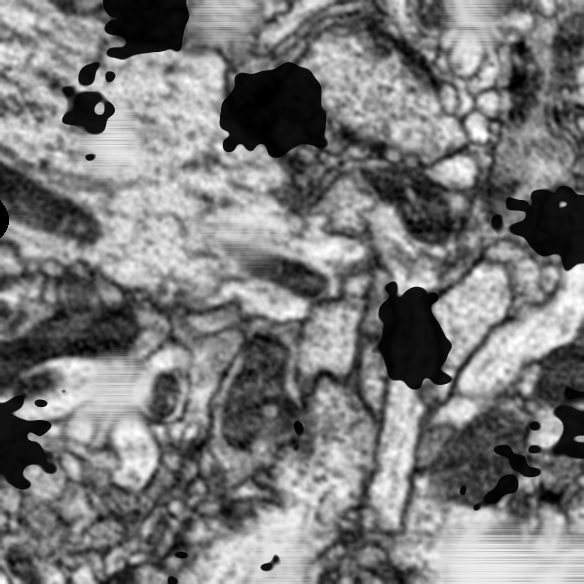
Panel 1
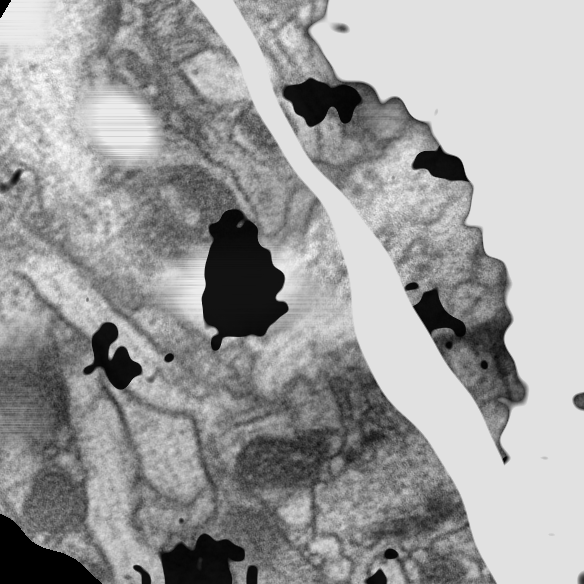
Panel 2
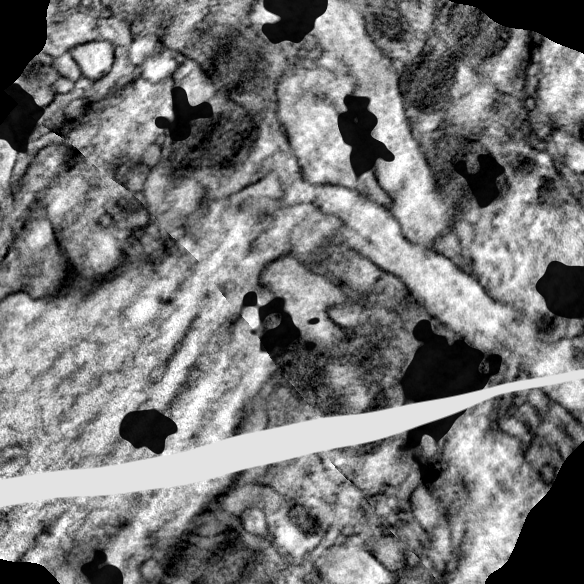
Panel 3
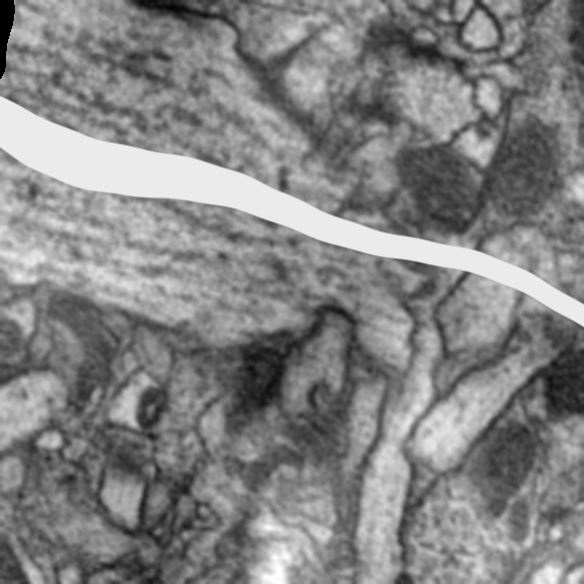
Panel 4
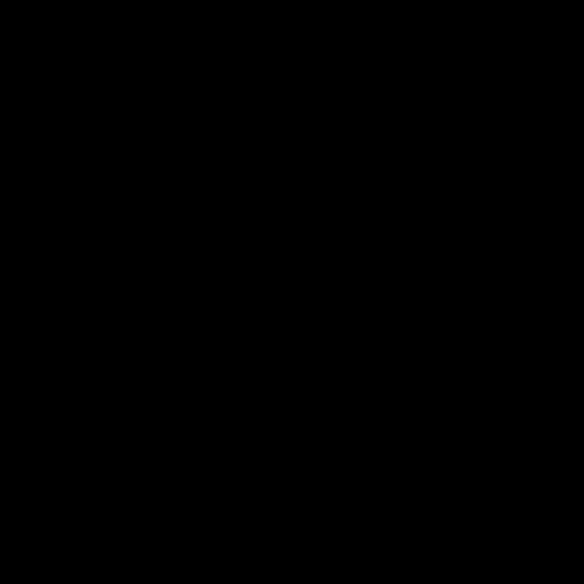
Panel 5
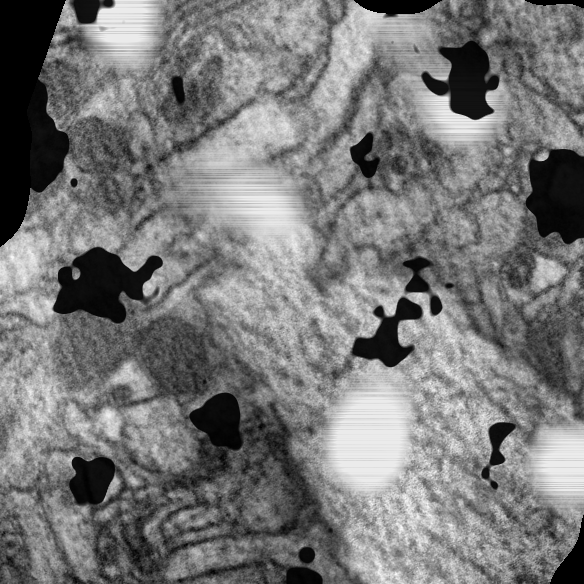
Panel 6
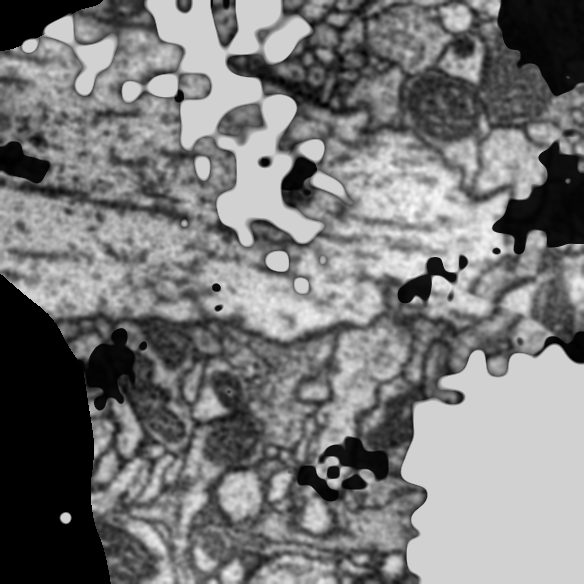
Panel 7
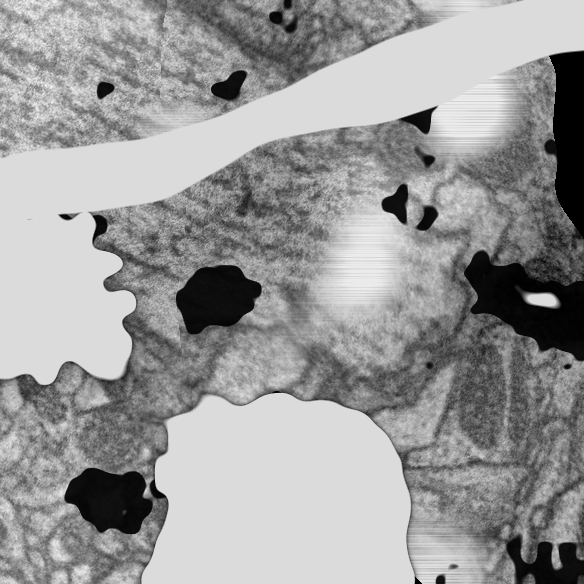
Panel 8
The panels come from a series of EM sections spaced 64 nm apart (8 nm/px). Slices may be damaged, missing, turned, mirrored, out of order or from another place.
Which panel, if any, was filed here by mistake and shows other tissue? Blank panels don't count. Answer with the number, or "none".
none

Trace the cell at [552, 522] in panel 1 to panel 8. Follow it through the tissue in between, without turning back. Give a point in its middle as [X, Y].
[540, 518]

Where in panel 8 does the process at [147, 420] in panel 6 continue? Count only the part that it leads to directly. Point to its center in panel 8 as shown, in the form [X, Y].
[379, 3]

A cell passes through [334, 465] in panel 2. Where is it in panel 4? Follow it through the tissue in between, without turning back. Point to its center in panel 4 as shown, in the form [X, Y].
[399, 128]

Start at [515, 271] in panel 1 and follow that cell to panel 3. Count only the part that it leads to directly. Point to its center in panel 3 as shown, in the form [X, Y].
[337, 90]

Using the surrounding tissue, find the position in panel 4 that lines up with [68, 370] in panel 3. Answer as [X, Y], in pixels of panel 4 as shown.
[186, 109]

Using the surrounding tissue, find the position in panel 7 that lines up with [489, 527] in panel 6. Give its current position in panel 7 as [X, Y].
[82, 153]

